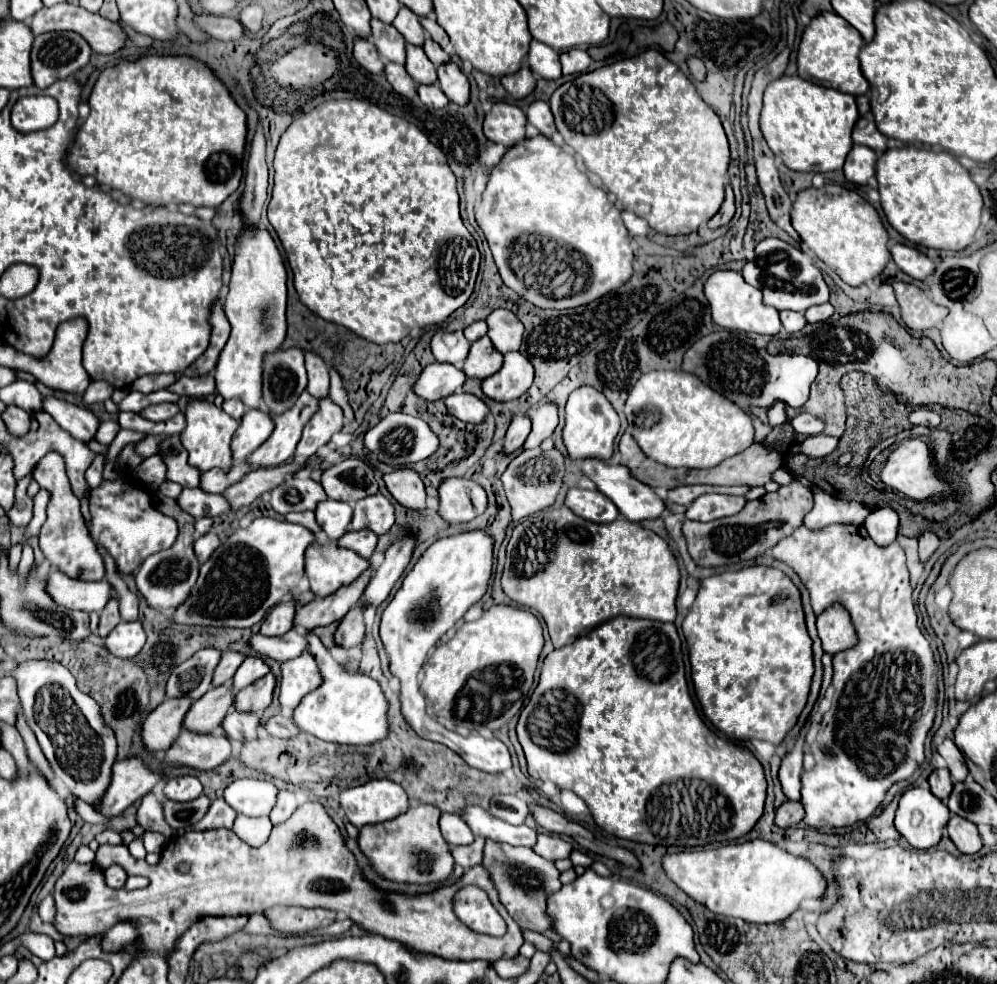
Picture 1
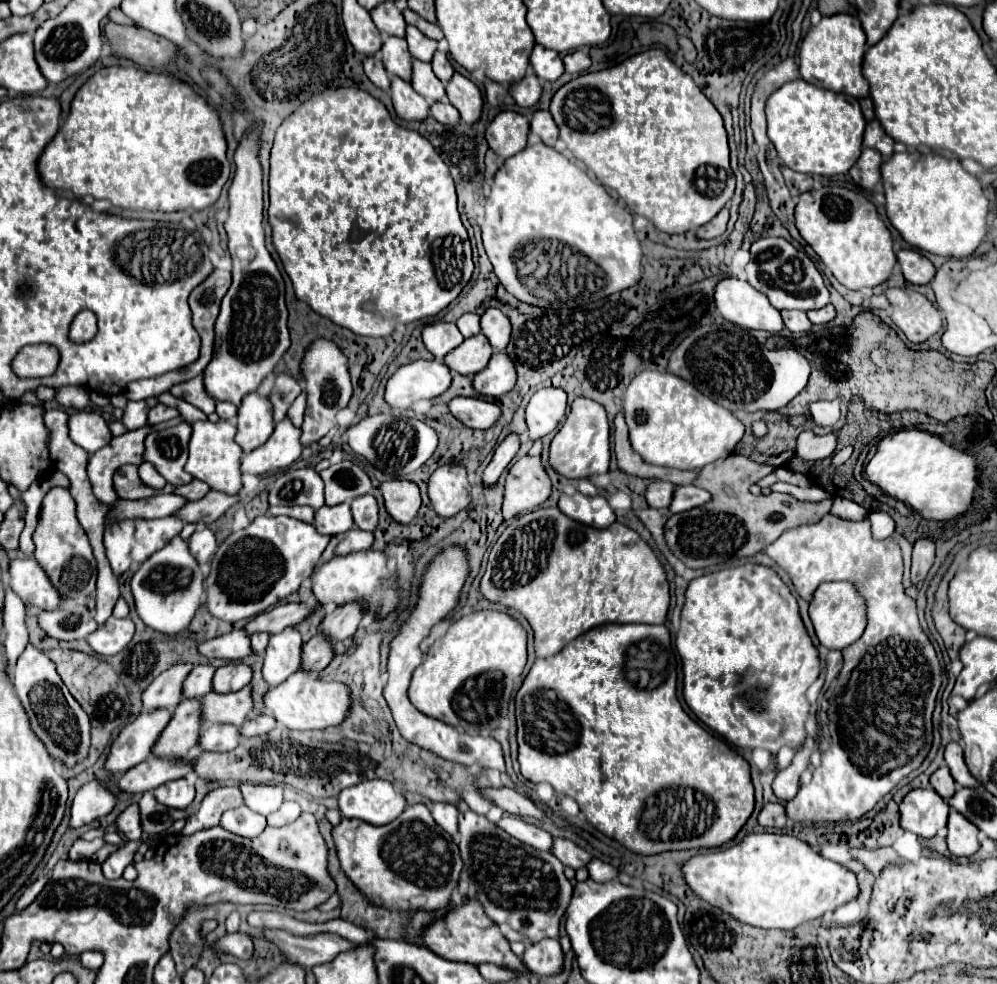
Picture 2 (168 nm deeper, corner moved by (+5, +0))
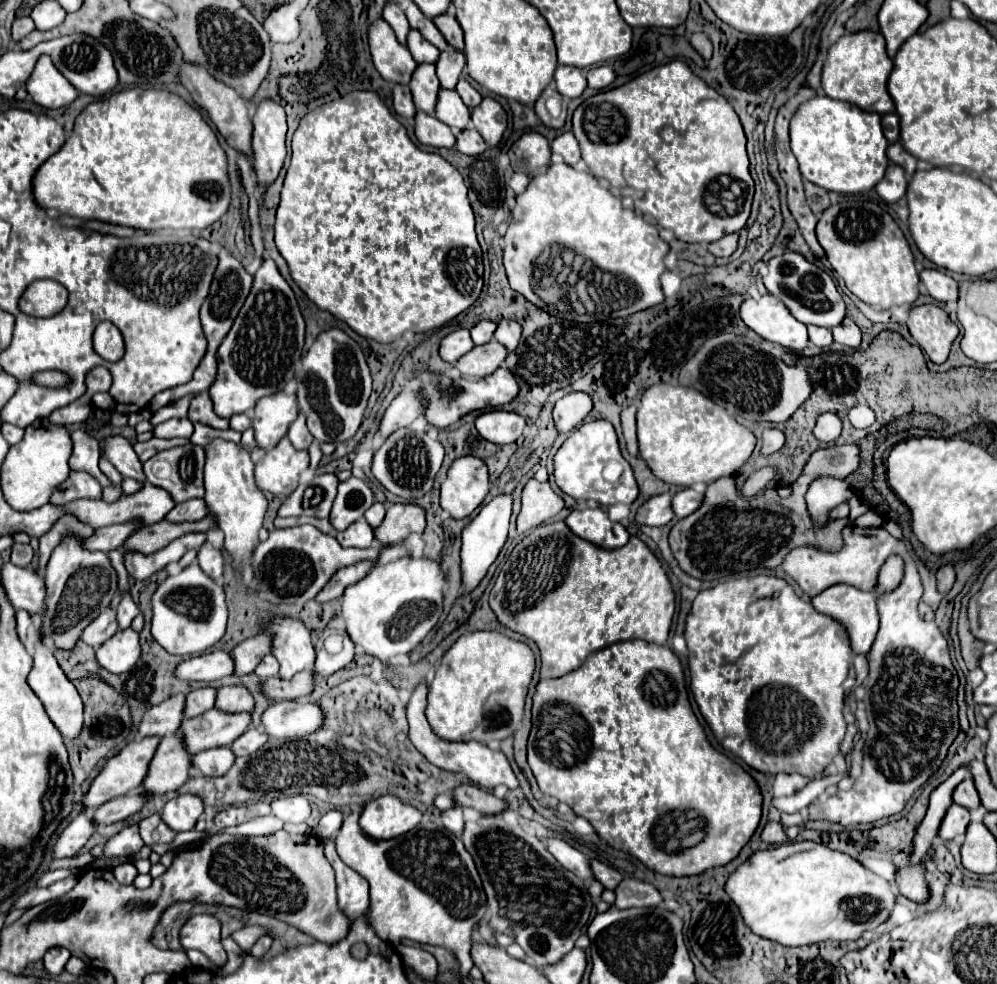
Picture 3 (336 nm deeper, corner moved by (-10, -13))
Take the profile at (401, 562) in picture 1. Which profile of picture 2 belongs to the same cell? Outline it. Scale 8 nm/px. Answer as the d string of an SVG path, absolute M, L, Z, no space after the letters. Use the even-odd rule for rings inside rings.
M360 601L334 607L322 621L322 633L332 641L342 641L346 637L352 637L364 615L366 611L364 607L360 607Z

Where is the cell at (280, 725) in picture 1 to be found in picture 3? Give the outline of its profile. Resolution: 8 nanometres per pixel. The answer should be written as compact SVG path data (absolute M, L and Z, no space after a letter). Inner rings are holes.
M259 726L259 728L247 728L247 732L243 732L243 736L239 736L239 740L235 740L229 748L233 750L235 756L247 756L259 750L265 742L267 742L267 736Z

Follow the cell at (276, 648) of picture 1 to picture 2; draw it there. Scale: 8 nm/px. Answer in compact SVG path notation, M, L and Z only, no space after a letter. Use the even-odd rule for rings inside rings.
M230 631L226 635L220 635L212 641L206 641L202 645L198 645L198 651L202 655L206 655L208 659L228 659L228 661L236 661L242 657L252 655L252 647L250 647L250 635L244 635L244 631Z

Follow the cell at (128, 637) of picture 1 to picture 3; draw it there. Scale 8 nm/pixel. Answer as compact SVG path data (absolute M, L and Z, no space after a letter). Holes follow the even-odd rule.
M133 628L119 630L115 636L111 636L111 640L107 640L107 644L101 644L97 648L95 656L105 670L113 674L123 674L131 670L141 656L139 634Z

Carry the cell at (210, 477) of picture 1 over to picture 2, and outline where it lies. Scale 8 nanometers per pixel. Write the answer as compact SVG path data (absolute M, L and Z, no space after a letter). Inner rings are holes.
M192 479L188 485L176 487L176 491L174 491L174 493L178 493L178 495L186 497L188 501L198 501L198 499L202 499L208 491L210 491L210 489L208 489L208 485L206 485L204 481L200 481L200 479Z

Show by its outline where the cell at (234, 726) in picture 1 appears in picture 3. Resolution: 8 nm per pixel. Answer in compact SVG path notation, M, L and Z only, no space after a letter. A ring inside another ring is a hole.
M211 748L203 750L193 756L191 766L197 768L203 776L223 776L235 762L235 756L231 754L229 748Z

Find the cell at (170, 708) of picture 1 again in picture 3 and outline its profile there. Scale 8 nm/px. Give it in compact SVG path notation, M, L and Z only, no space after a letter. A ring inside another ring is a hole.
M141 738L141 740L133 740L129 742L119 754L115 754L113 758L109 758L105 762L105 766L101 768L101 772L93 778L91 782L91 788L87 790L87 794L83 796L83 808L85 812L91 812L93 808L105 804L107 800L113 800L117 796L123 796L127 794L129 790L133 788L139 788L145 774L147 774L147 766L157 750L157 744L159 744L159 738Z

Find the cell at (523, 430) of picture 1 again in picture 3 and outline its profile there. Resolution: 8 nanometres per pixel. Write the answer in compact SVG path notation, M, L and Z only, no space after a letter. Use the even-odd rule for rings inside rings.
M501 494L493 498L489 504L483 506L483 510L463 528L461 532L461 594L473 592L479 582L485 578L489 566L499 556L509 530L509 518L511 518L511 496Z

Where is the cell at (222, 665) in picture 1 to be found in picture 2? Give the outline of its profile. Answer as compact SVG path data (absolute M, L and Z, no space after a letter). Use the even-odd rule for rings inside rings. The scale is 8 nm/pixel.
M196 665L188 679L184 681L184 697L188 699L202 699L212 691L212 675L216 667L214 665Z

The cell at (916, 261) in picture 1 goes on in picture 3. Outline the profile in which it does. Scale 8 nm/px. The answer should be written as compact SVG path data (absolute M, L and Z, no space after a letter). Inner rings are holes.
M923 270L919 276L921 276L921 282L925 284L927 292L935 300L949 302L949 300L957 300L959 298L959 284L951 276L943 274L939 270Z

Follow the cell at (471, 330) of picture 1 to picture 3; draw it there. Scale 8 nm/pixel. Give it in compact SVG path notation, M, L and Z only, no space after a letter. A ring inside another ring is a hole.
M481 320L477 322L473 328L471 328L471 338L475 344L487 344L491 338L493 338L493 332L495 332L497 324L491 322L491 320Z

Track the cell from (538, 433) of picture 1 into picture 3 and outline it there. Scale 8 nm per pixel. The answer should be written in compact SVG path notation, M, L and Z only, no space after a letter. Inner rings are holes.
M571 392L565 394L553 410L553 418L557 424L559 432L571 432L579 422L583 422L583 418L591 412L593 402L591 396L587 396L587 392Z

